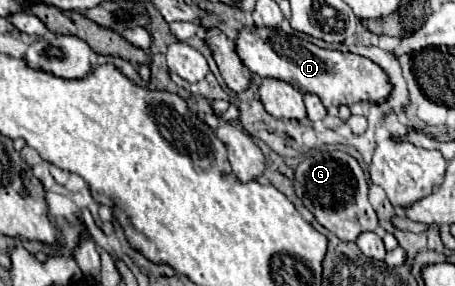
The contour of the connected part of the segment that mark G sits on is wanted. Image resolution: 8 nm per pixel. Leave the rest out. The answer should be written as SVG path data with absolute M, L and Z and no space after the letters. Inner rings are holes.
M315 150L295 170L295 194L315 220L339 240L355 242L361 232L377 230L377 214L367 200L367 176L359 162L341 150ZM337 192L337 204L335 204Z

